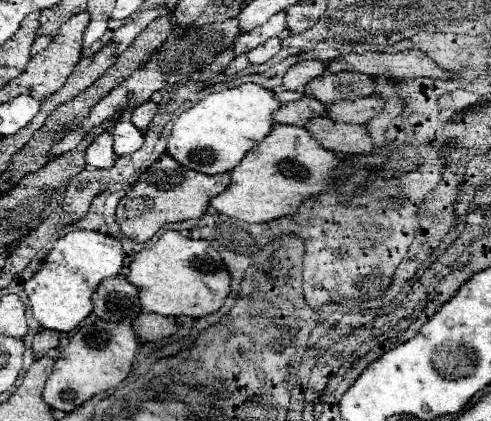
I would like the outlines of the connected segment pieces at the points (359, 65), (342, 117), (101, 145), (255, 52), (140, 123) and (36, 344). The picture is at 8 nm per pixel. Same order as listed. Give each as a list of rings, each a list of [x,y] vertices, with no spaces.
[[[418,49],[402,51],[396,55],[388,53],[348,53],[326,63],[326,71],[356,71],[366,75],[378,75],[386,79],[412,79],[412,77],[432,77],[448,79],[450,73],[440,69],[428,55]]]
[[[364,97],[364,99],[354,99],[354,101],[338,101],[328,105],[326,117],[342,123],[354,123],[354,125],[364,125],[368,119],[378,115],[382,109],[382,99],[378,97]]]
[[[100,133],[92,145],[88,145],[86,149],[86,163],[92,165],[92,167],[98,167],[98,169],[108,169],[114,165],[114,151],[112,151],[112,137],[110,133]]]
[[[272,37],[272,39],[268,39],[266,43],[262,43],[260,47],[256,47],[256,49],[252,49],[250,53],[248,53],[248,59],[250,59],[250,63],[264,63],[264,61],[268,61],[270,57],[274,57],[278,51],[280,51],[280,39],[278,37]]]
[[[146,101],[142,105],[138,105],[134,111],[132,111],[132,123],[138,127],[138,129],[146,129],[152,121],[152,117],[156,115],[158,111],[158,105],[154,101]]]
[[[40,329],[36,335],[34,335],[34,341],[32,341],[32,351],[36,357],[44,357],[48,355],[50,349],[58,347],[60,345],[60,333],[56,331],[48,331],[48,329]]]

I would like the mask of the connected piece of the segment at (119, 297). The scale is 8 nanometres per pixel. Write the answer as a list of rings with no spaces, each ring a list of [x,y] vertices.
[[[124,275],[104,279],[92,295],[96,317],[104,321],[132,321],[140,311],[138,287],[128,283]]]

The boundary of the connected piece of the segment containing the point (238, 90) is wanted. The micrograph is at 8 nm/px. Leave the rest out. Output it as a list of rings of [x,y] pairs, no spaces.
[[[244,83],[232,89],[224,89],[204,97],[200,103],[192,105],[184,111],[176,121],[168,135],[166,153],[178,161],[182,167],[200,171],[206,175],[232,171],[240,163],[240,159],[272,129],[272,113],[280,107],[280,103],[272,97],[272,91]]]

